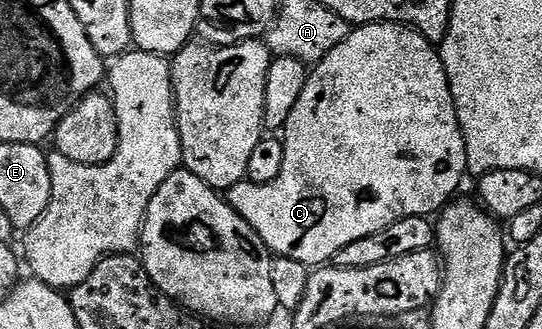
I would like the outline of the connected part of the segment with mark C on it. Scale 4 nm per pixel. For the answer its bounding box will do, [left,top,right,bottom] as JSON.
[227,24,467,266]

